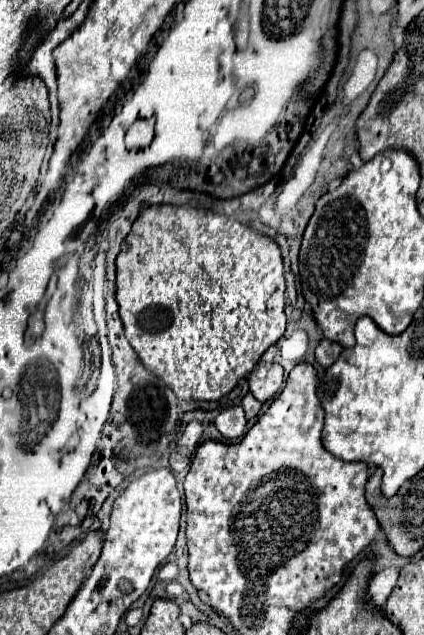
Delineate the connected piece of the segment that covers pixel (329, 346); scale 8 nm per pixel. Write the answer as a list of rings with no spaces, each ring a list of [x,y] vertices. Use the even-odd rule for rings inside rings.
[[[322,339],[320,345],[316,347],[316,361],[322,365],[322,367],[330,367],[338,355],[342,351],[342,345],[336,343],[336,341],[330,341],[330,339]]]

